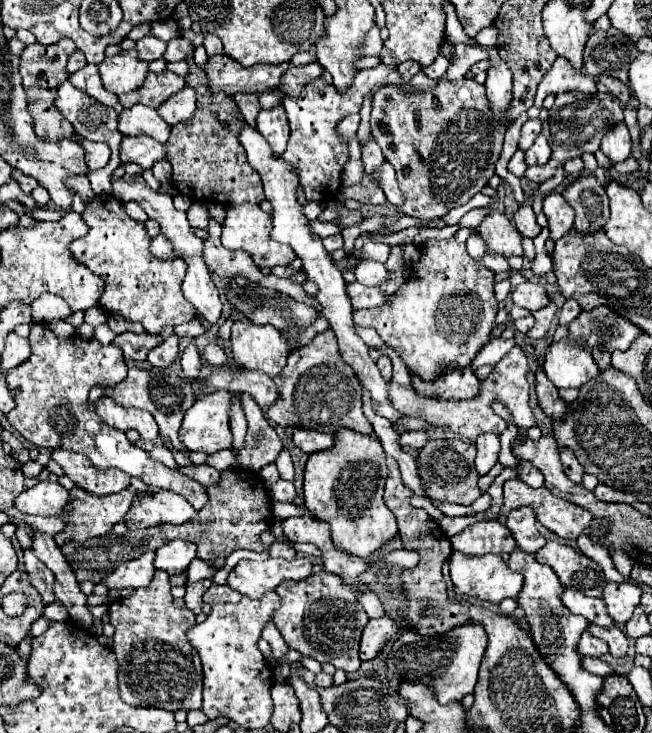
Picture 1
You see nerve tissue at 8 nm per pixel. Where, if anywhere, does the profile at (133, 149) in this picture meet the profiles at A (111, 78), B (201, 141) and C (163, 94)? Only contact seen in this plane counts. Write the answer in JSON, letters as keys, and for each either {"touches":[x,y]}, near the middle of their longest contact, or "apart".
{"A":"apart","B":{"touches":[166,151]},"C":"apart"}

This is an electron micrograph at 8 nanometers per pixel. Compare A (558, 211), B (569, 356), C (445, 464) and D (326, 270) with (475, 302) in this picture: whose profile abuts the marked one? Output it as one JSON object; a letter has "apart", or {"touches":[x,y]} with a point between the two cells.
{"A":"apart","B":"apart","C":"apart","D":{"touches":[352,317]}}

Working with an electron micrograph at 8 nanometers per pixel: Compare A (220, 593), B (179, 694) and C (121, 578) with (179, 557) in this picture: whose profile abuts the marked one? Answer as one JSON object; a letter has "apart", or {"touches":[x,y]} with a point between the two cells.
{"A":"apart","B":{"touches":[164,570]},"C":{"touches":[153,561]}}

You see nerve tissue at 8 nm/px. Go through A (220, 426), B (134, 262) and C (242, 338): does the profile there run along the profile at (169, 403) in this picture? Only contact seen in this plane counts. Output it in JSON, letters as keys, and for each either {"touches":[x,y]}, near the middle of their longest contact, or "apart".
{"A":{"touches":[180,427]},"B":"apart","C":"apart"}

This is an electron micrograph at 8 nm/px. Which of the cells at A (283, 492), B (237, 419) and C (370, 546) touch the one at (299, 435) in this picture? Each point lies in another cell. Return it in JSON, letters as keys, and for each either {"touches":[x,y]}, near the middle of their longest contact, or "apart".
{"A":"apart","B":"apart","C":{"touches":[325,450]}}

